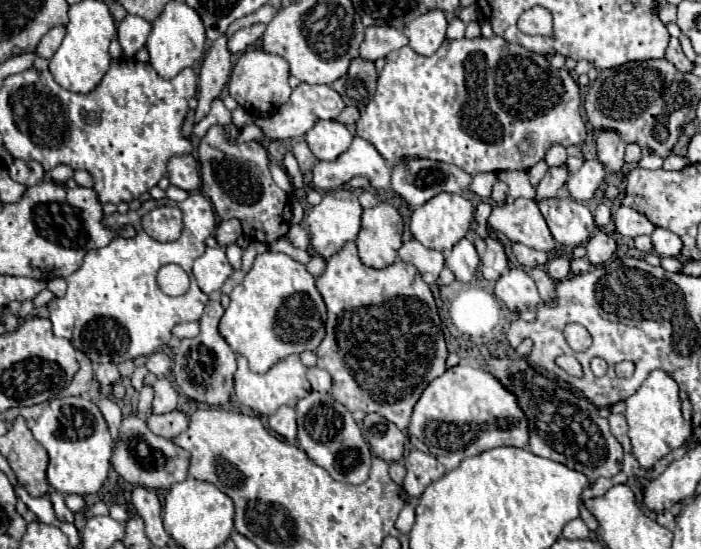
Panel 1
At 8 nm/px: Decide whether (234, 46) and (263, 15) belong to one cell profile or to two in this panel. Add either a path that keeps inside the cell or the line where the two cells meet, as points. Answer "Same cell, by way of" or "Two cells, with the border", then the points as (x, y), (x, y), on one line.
Two cells, with the border (228, 39), (237, 30), (241, 30), (241, 28), (247, 28), (247, 26), (259, 23), (266, 25)

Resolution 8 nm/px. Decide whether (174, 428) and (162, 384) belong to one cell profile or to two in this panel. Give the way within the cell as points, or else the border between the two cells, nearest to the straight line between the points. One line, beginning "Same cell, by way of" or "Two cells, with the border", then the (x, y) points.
Two cells, with the border (152, 413), (157, 413), (158, 415), (161, 415), (166, 414), (167, 412), (173, 412), (173, 410), (180, 408)

